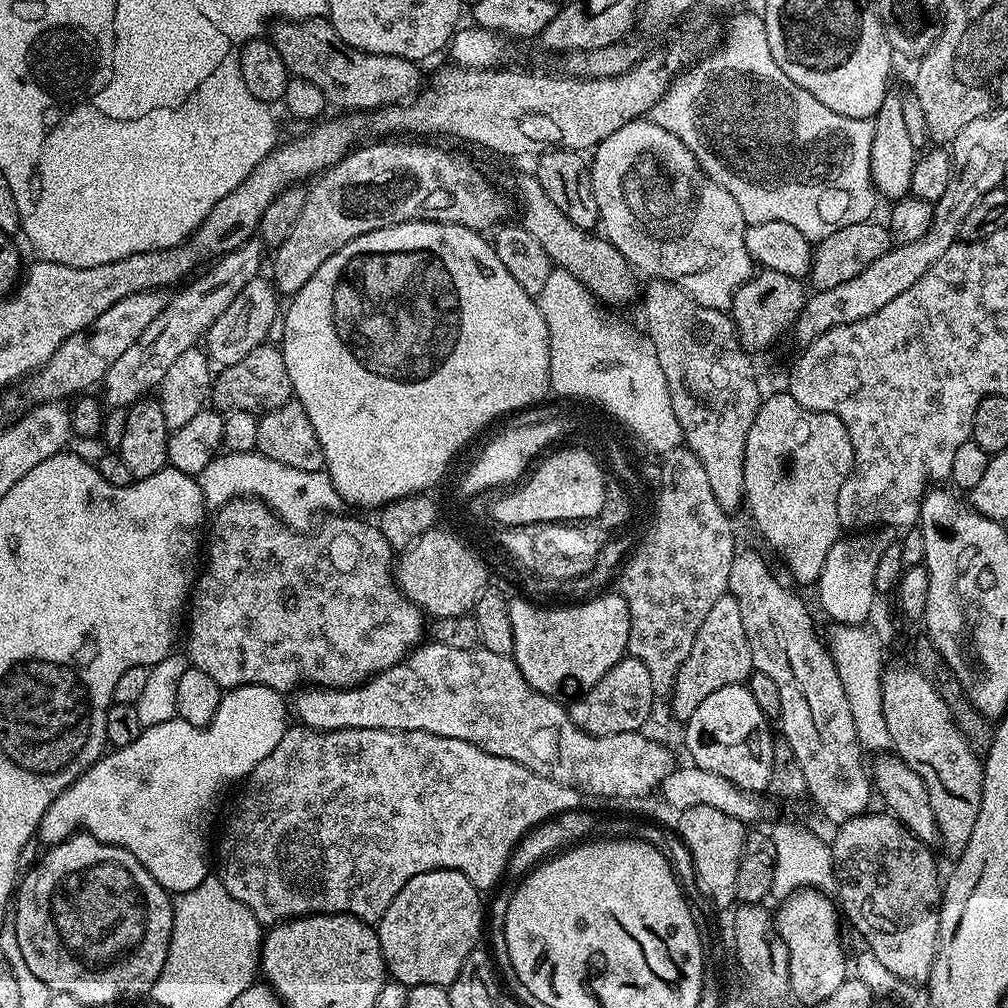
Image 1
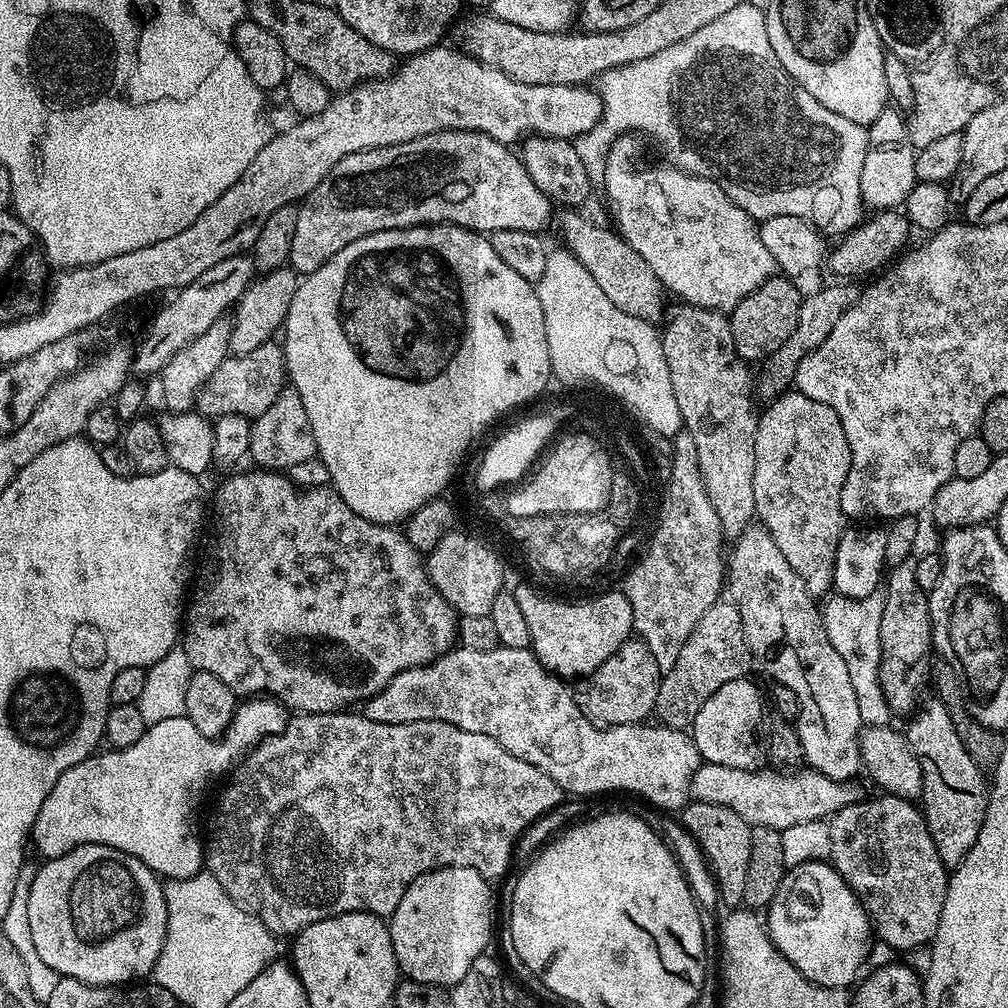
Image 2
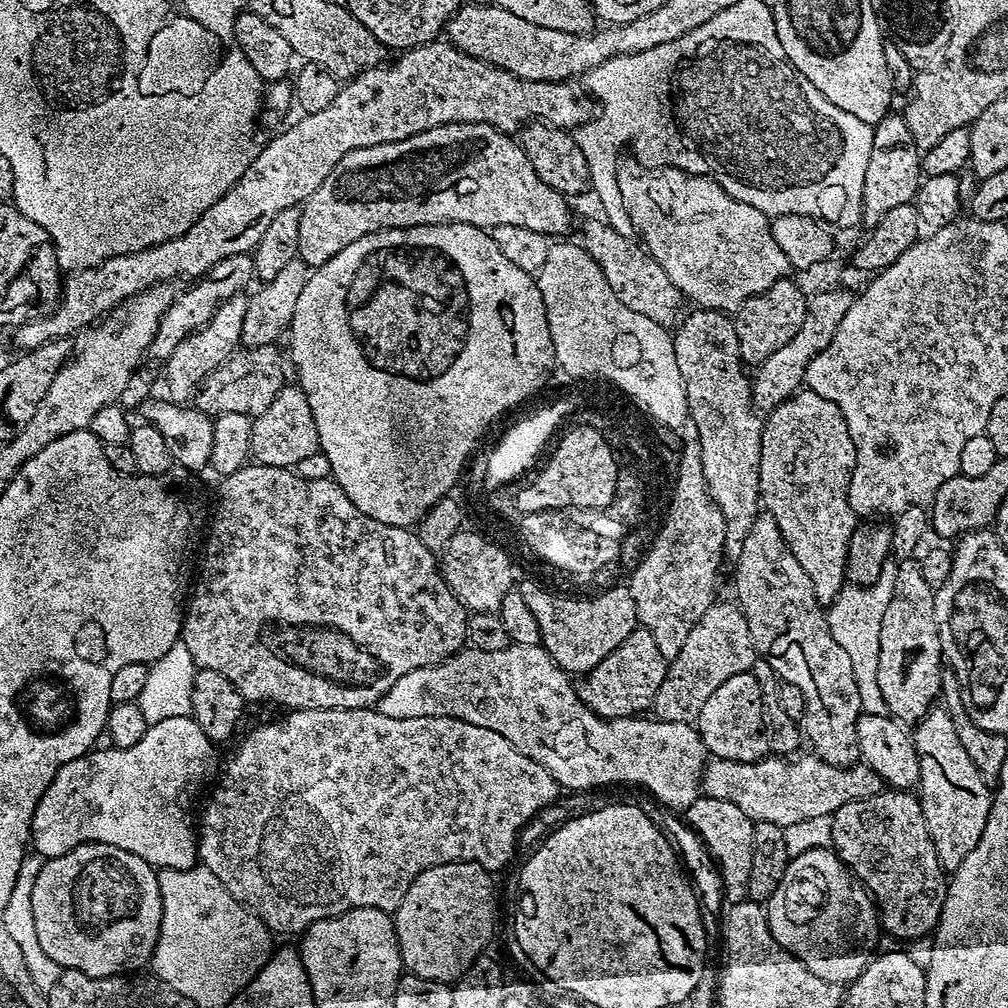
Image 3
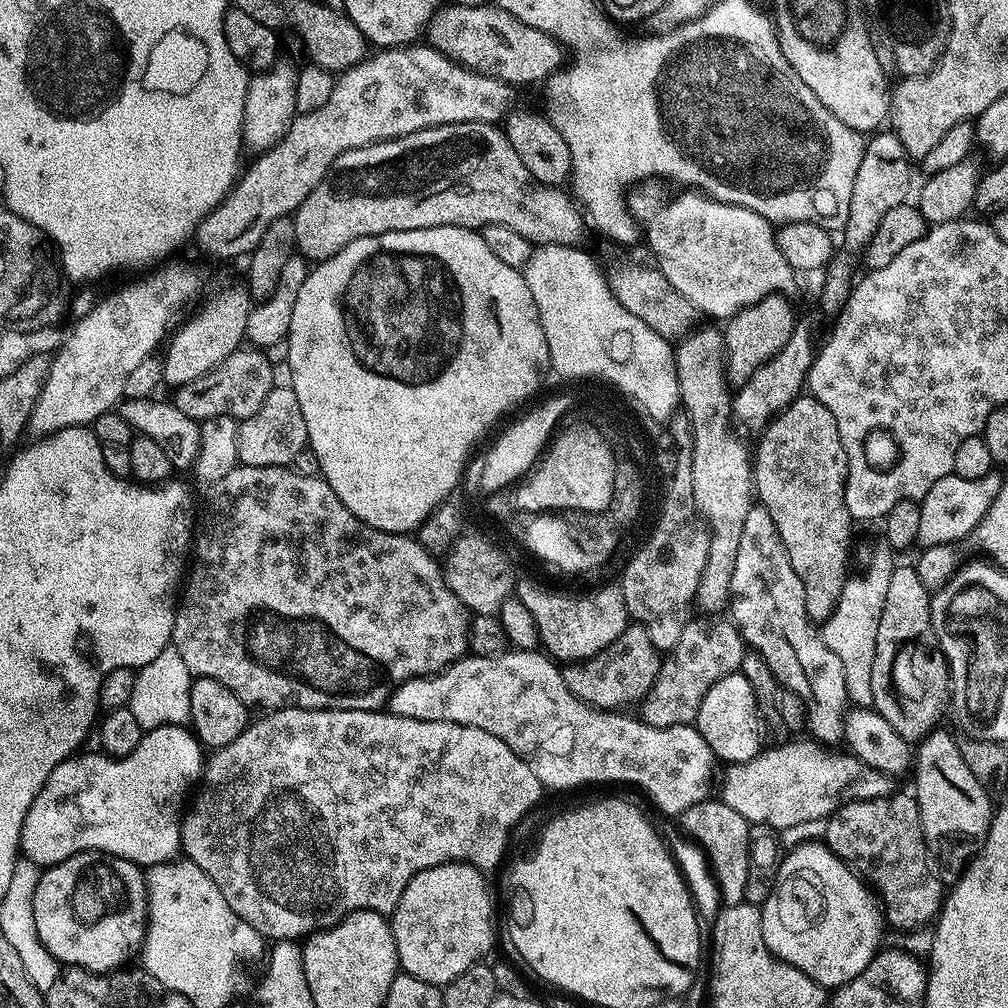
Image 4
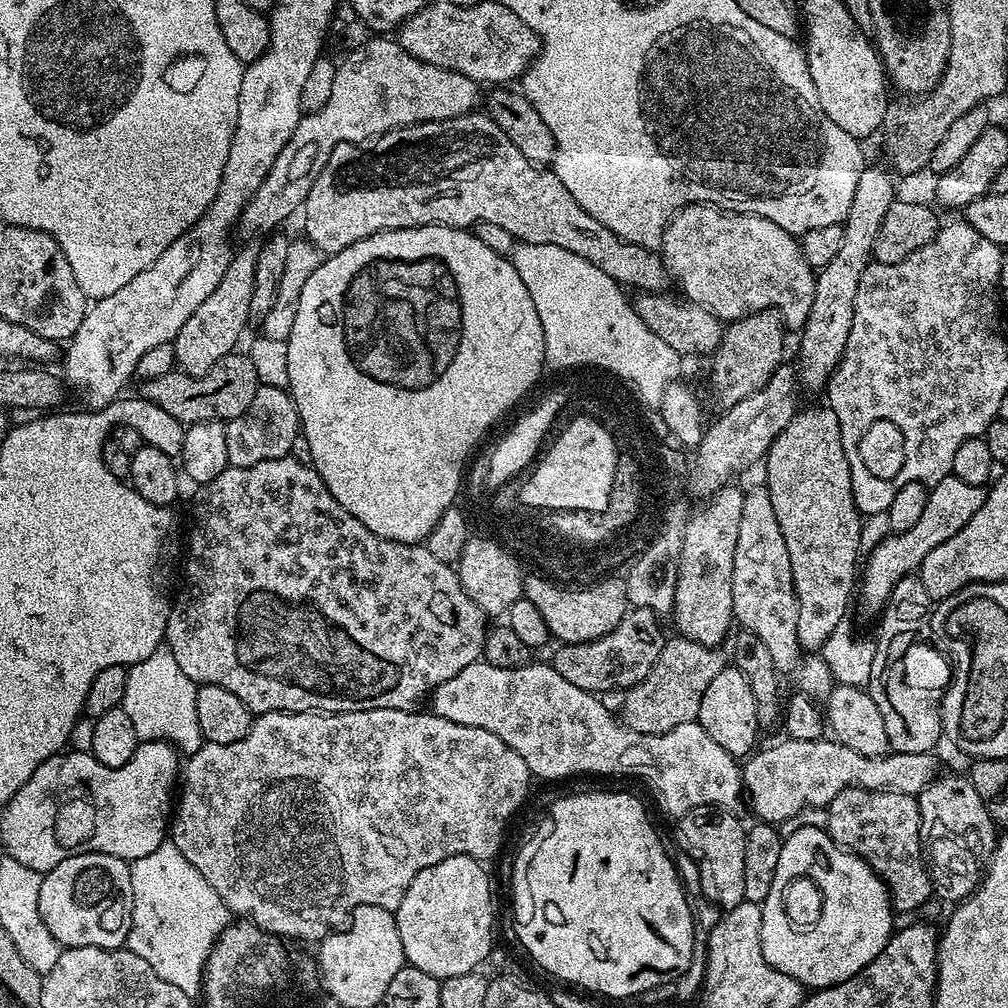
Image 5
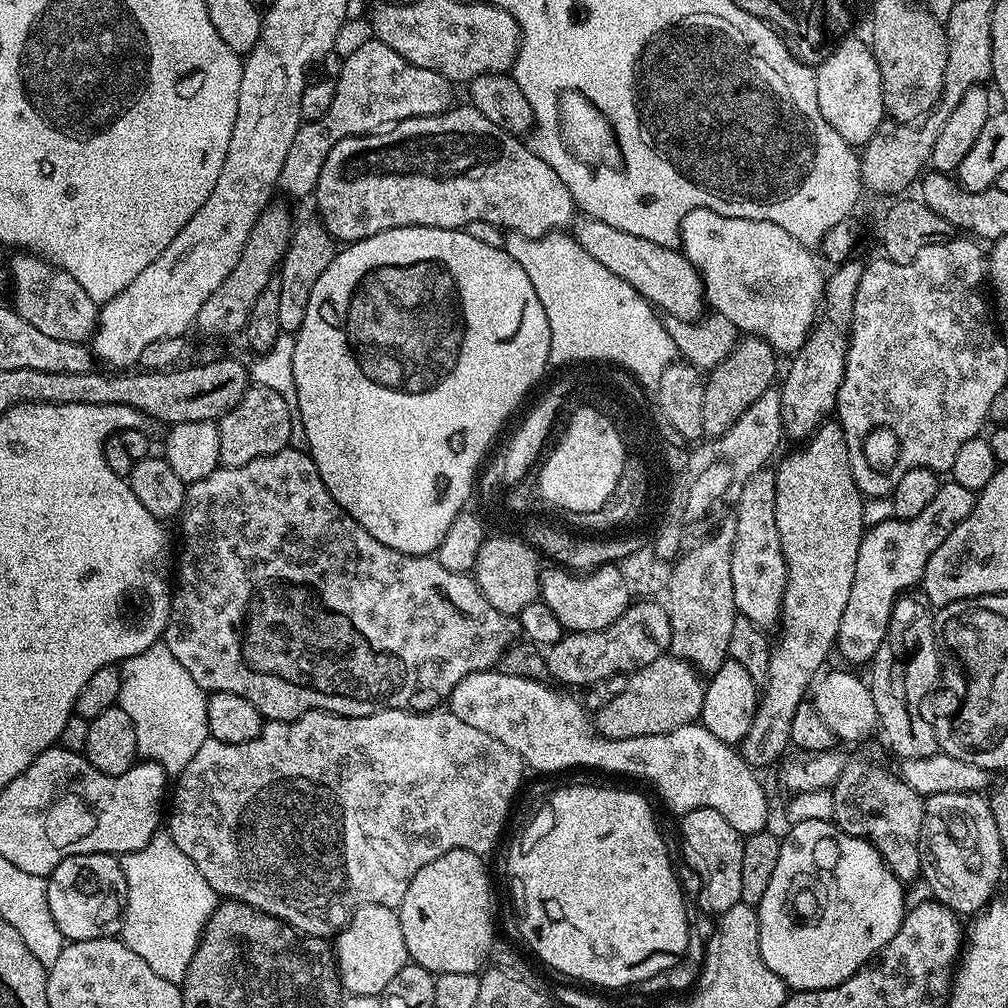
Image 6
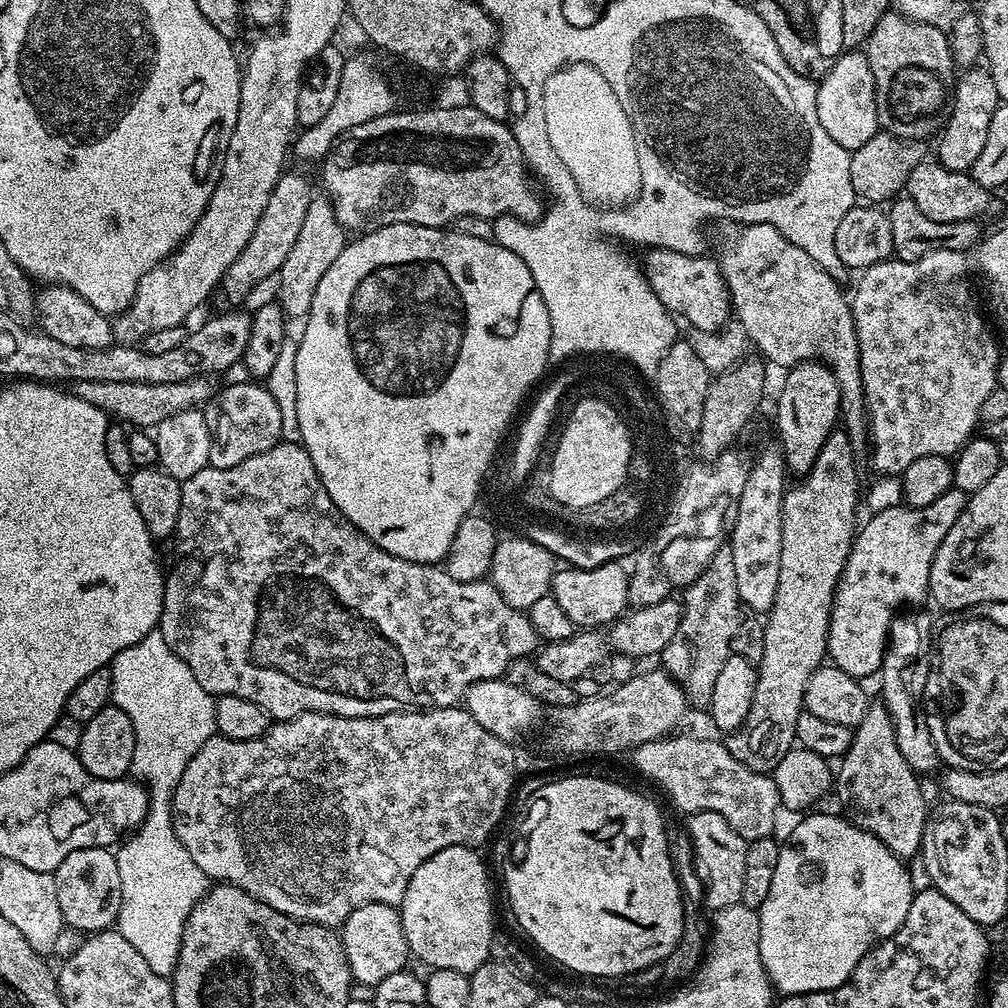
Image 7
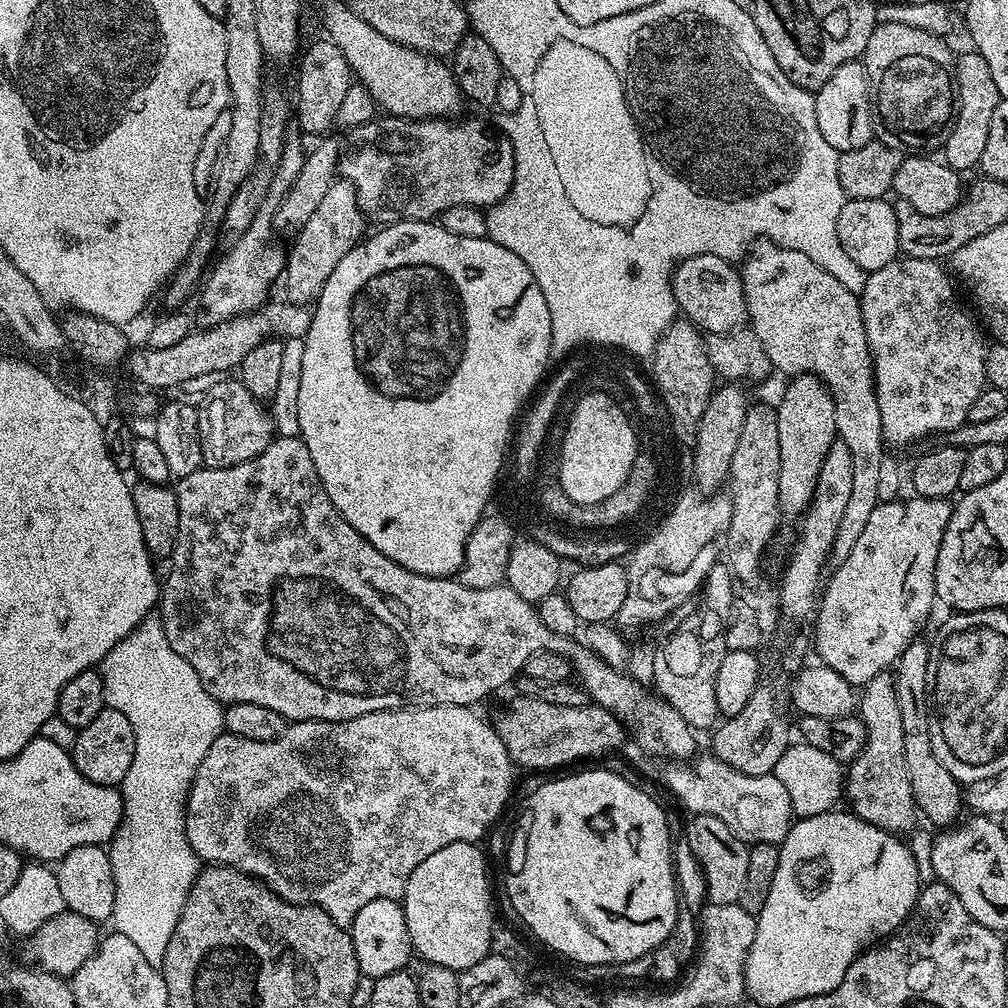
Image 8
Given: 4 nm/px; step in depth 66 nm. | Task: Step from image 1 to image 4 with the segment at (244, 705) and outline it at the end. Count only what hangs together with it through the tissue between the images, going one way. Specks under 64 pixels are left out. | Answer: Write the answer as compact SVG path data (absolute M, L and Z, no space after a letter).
M167 724L147 729L129 756L113 758L73 754L46 778L30 801L19 828L19 851L37 866L51 866L79 852L106 852L132 864L164 864L181 851L180 822L186 808L188 787L199 781L206 763L202 745L187 727Z

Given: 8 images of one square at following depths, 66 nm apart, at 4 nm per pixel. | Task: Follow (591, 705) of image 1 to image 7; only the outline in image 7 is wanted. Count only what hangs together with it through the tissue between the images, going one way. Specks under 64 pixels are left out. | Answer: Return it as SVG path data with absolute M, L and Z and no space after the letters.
M667 599L657 604L636 606L620 617L607 629L608 640L600 630L580 630L575 636L565 640L550 640L539 645L534 656L534 663L546 678L555 678L558 682L575 685L591 668L596 668L604 660L608 652L608 644L616 652L624 656L659 657L664 647L674 638L674 630L678 630L678 622L684 613L679 599Z

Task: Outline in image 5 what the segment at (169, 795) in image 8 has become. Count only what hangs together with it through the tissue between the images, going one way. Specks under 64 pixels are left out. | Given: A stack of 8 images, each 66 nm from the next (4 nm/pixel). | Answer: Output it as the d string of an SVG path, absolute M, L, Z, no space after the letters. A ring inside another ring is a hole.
M167 646L156 648L150 658L142 658L137 664L131 665L122 706L126 714L130 714L130 722L134 722L137 741L167 740L181 753L197 752L205 743L198 726L197 687L193 680L186 678L182 666L178 666L178 661ZM165 842L154 850L154 854L146 854L146 858L138 858L130 864L130 886L134 894L134 910L132 911L132 922L128 926L127 947L134 954L146 958L154 974L158 978L166 978L173 986L178 986L186 995L193 998L199 997L204 982L204 963L207 962L212 947L216 945L224 929L230 923L228 907L218 898L214 886L186 862L182 850L178 850L171 842Z

